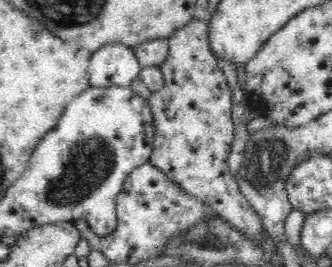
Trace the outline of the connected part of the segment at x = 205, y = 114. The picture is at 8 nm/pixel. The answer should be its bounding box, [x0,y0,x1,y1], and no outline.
[148,19,266,249]

